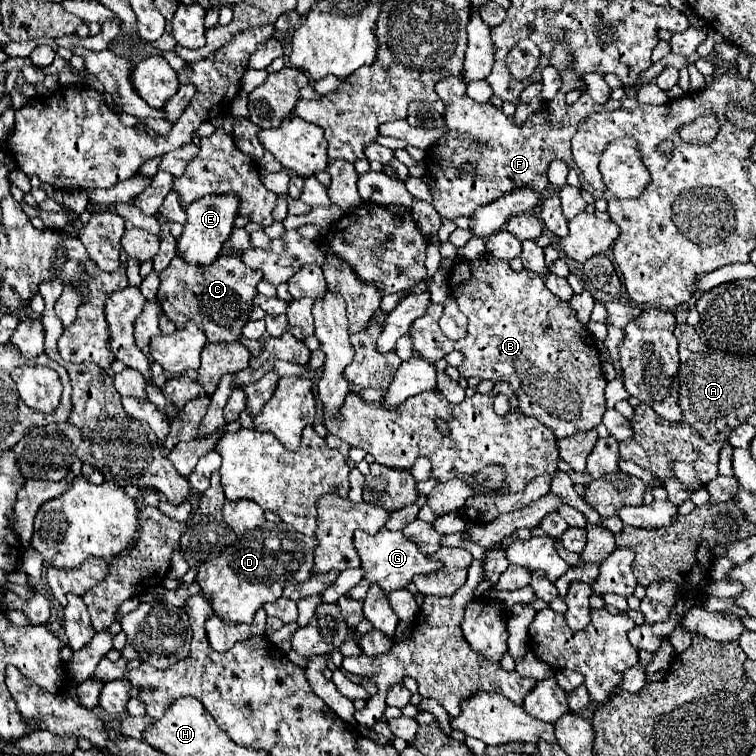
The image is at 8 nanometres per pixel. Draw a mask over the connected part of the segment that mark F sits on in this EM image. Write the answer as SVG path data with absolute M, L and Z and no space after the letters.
M557 43L551 55L551 65L559 69L563 77L563 89L553 101L545 101L523 127L517 127L513 119L505 117L503 111L493 107L491 103L473 101L467 95L467 83L461 77L445 77L435 85L439 99L445 103L445 121L451 131L467 139L479 139L485 143L485 147L475 153L475 157L447 157L447 135L445 143L435 143L433 147L429 147L425 163L435 181L435 189L431 191L431 195L433 205L441 217L453 219L457 215L473 215L479 207L489 205L517 185L529 185L531 189L543 191L549 185L547 167L555 159L565 161L571 169L579 172L571 155L571 139L577 133L577 127L593 113L621 109L621 101L607 101L605 105L597 105L591 97L581 97L577 103L567 105L565 93L573 87L581 87L581 77L569 71L569 59L569 47L565 43Z

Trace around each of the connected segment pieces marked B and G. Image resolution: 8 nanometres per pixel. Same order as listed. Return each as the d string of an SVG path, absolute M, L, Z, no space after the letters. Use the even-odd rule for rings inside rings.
M483 255L475 261L457 261L451 275L449 275L449 289L459 305L459 309L467 315L467 335L459 341L449 339L439 329L439 317L443 315L443 305L431 303L427 313L413 321L409 329L413 337L415 351L435 363L439 357L445 357L451 349L463 351L465 361L457 367L461 377L479 377L479 379L493 379L493 381L507 381L519 397L519 409L525 415L539 419L547 429L555 433L557 439L575 435L579 431L595 429L601 423L605 413L605 377L601 365L601 351L597 343L589 335L587 327L577 319L575 309L567 301L561 301L545 287L545 273L533 273L529 269L513 271L507 261L497 261L495 257ZM543 321L549 323L549 329L541 329Z
M383 527L379 533L369 535L369 533L357 529L353 541L355 541L357 553L361 557L361 565L365 569L365 577L361 579L361 583L349 591L349 595L353 599L365 599L365 593L367 593L369 585L373 585L373 583L379 583L381 589L385 589L385 593L391 593L395 589L407 587L415 575L437 573L443 567L441 561L433 561L429 555L425 555L419 549L419 545L415 541L411 541L403 531L389 531Z

